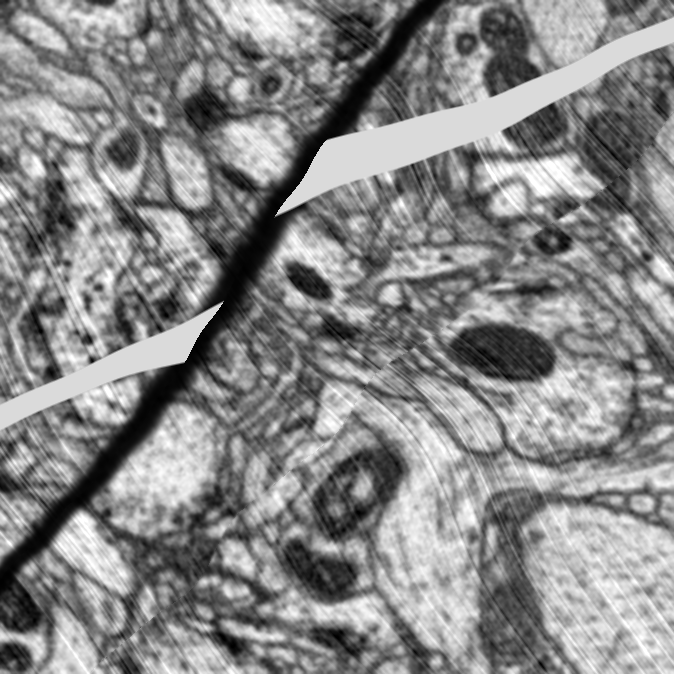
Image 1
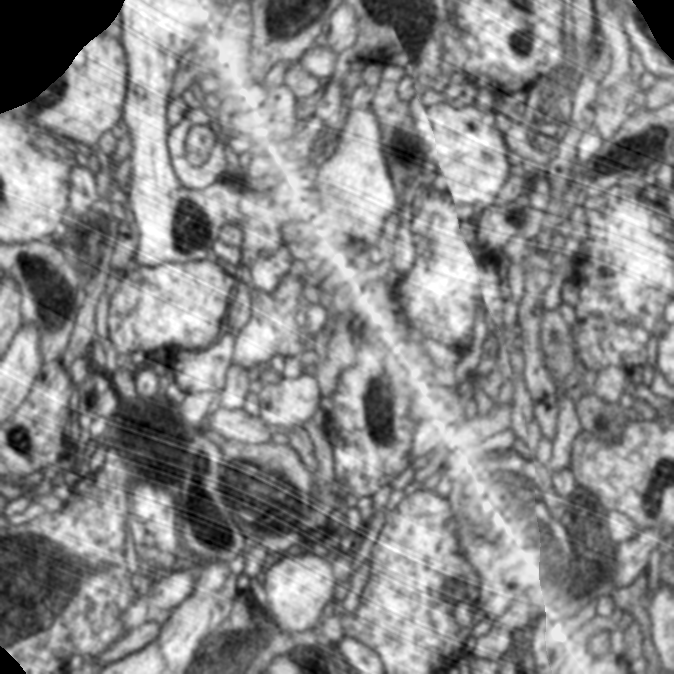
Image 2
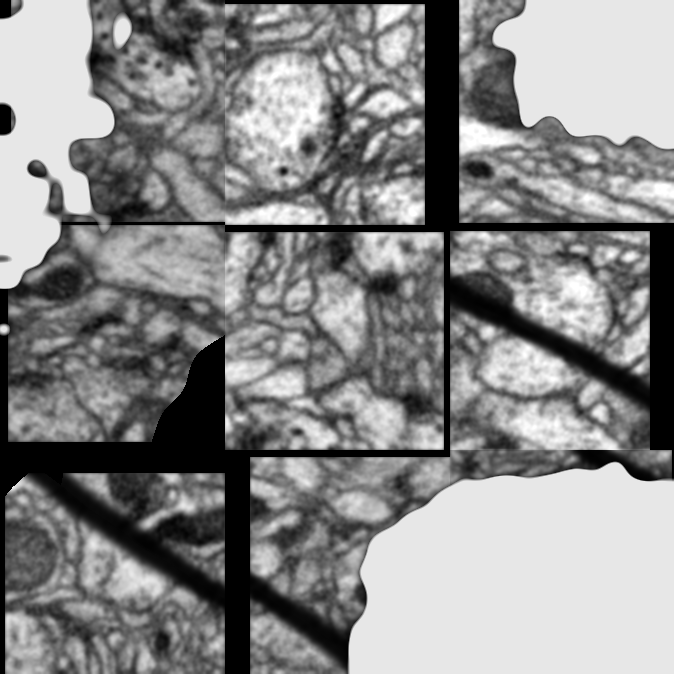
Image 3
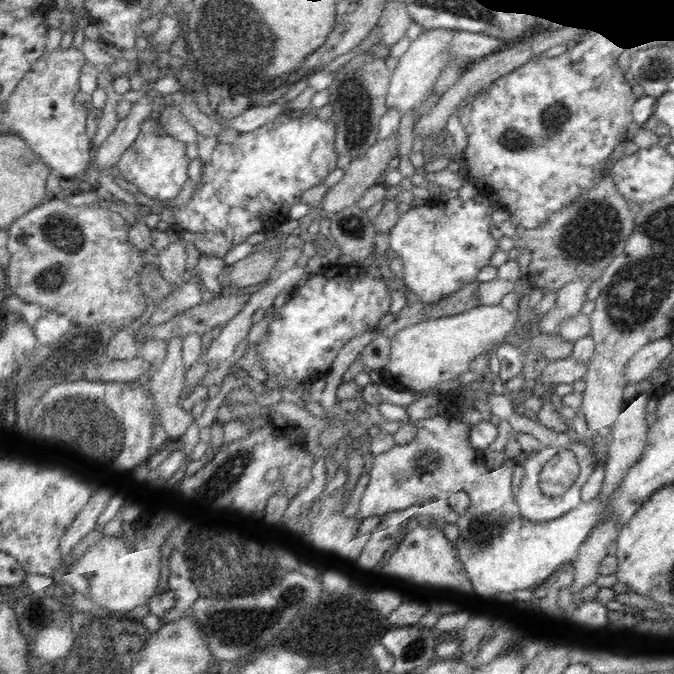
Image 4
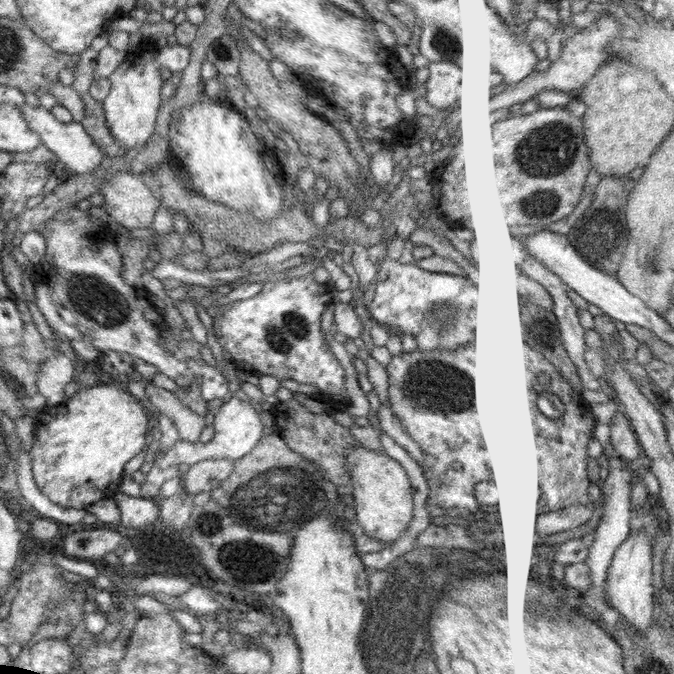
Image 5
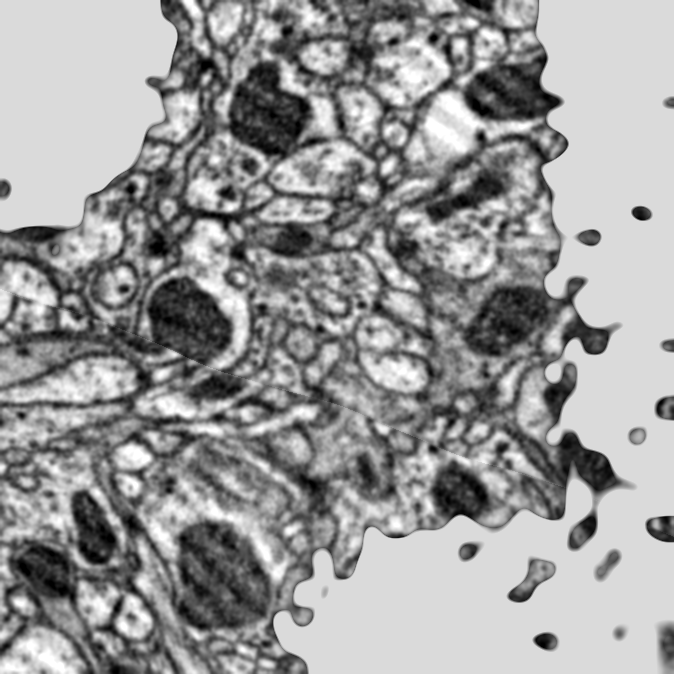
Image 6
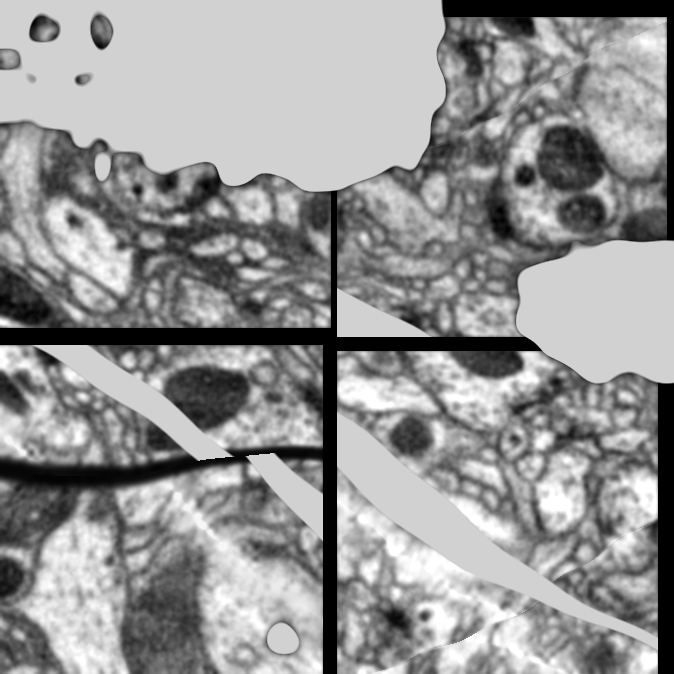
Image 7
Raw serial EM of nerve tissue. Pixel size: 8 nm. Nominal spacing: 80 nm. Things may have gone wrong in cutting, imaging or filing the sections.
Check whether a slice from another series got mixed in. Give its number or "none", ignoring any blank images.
6

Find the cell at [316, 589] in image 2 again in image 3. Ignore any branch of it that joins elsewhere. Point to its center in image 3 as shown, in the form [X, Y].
[527, 366]

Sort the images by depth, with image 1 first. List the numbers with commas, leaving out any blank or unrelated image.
1, 3, 7, 5, 4, 2

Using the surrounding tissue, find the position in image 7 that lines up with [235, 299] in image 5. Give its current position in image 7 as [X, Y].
[620, 671]

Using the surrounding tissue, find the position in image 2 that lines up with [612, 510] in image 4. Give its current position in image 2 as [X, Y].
[144, 114]

